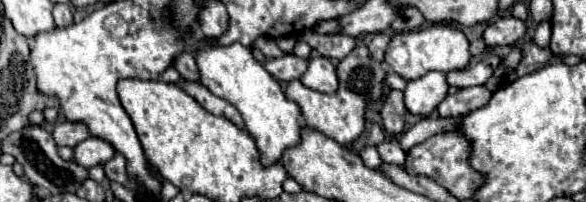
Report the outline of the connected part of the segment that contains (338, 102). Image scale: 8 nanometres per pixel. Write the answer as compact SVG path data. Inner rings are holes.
M366 45L354 47L348 57L344 57L338 65L338 79L340 79L340 89L332 95L312 91L304 87L300 81L290 81L286 87L286 99L298 103L302 107L302 117L306 127L316 129L324 133L326 137L338 141L340 145L352 143L362 131L364 131L364 107L370 99L380 99L382 97L382 83L384 83L384 67L368 57Z

